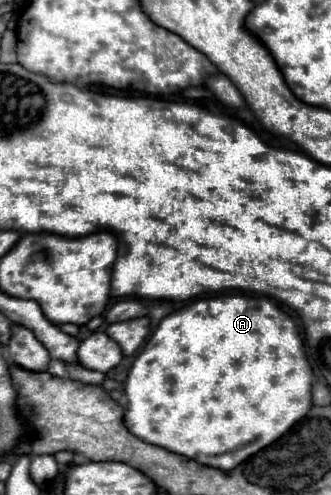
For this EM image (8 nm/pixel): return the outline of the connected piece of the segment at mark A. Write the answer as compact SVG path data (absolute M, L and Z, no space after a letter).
M226 294L226 296L216 296L216 298L194 300L188 306L184 306L182 310L166 316L160 322L158 330L146 342L142 354L134 360L134 364L128 372L128 378L126 378L126 388L124 388L126 396L128 396L128 410L124 414L124 422L130 428L130 432L134 432L134 436L138 436L150 444L156 444L170 452L182 454L204 466L232 470L238 464L242 464L246 458L250 458L252 454L256 454L262 448L276 442L298 420L302 420L308 414L308 410L312 406L312 384L314 384L314 372L312 372L312 366L308 364L298 328L296 328L294 320L284 310L280 310L274 302L270 302L268 298L256 298L256 296L246 296L246 294Z

